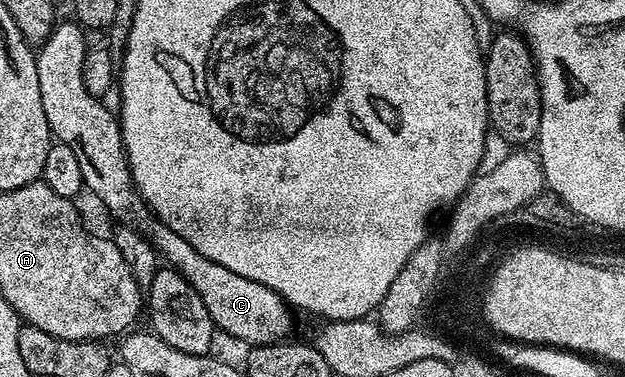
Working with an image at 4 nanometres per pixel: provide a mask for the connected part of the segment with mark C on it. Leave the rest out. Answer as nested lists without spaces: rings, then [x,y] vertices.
[[[57,21],[56,25],[52,27],[52,34],[39,47],[36,67],[38,68],[38,84],[42,92],[42,112],[46,112],[46,120],[52,129],[55,141],[62,145],[68,145],[77,156],[87,192],[89,190],[117,218],[117,223],[127,224],[142,235],[156,250],[157,255],[192,285],[194,292],[198,292],[198,296],[202,296],[202,304],[206,304],[206,312],[210,312],[210,320],[217,331],[225,330],[230,337],[245,342],[245,347],[248,348],[269,346],[275,342],[285,341],[291,335],[288,333],[292,330],[293,311],[280,294],[266,288],[266,284],[246,280],[242,276],[238,276],[238,272],[230,272],[230,268],[222,268],[222,264],[214,264],[214,260],[202,256],[202,252],[198,252],[193,246],[186,244],[186,240],[182,240],[182,236],[178,236],[178,232],[174,232],[165,222],[160,221],[148,209],[147,202],[136,191],[136,185],[132,179],[132,169],[124,151],[124,137],[120,131],[117,115],[107,111],[103,107],[101,99],[86,92],[86,84],[84,83],[86,45],[84,46],[83,33],[85,34],[85,31],[75,21]]]

